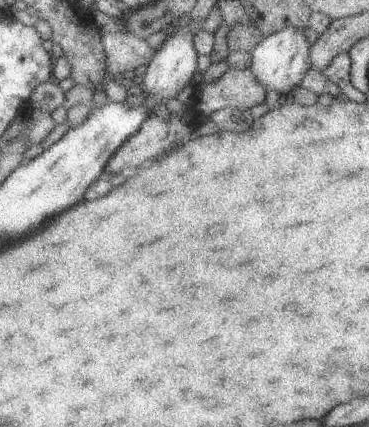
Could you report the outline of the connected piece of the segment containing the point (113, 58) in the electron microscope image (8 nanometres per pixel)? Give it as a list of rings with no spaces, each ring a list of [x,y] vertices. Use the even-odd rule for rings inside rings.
[[[128,30],[118,32],[106,32],[105,33],[105,47],[110,60],[110,72],[111,74],[120,74],[128,72],[128,70],[136,70],[140,66],[150,66],[156,58],[158,52],[148,39],[140,38],[136,34],[130,33]]]

